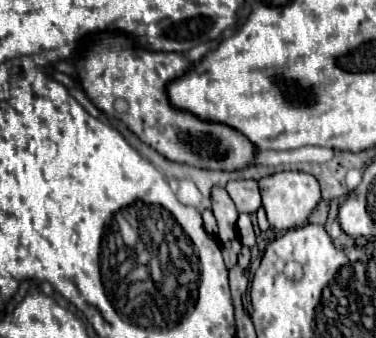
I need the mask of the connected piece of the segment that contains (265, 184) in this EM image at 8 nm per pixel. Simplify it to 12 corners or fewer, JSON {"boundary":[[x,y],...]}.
{"boundary":[[307,172],[259,180],[269,224],[307,224],[321,188]]}

